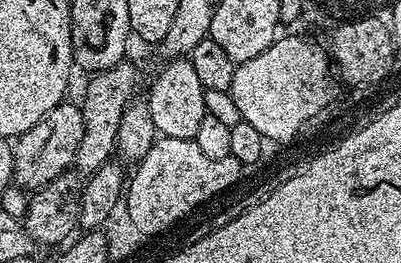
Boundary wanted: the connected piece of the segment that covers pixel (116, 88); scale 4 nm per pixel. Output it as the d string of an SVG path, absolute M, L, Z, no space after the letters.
M122 60L113 67L94 73L90 78L93 79L86 84L85 95L79 98L83 112L83 140L79 140L75 163L76 169L85 176L95 173L104 162L114 157L119 120L123 120L123 112L138 97L137 70L129 60Z

